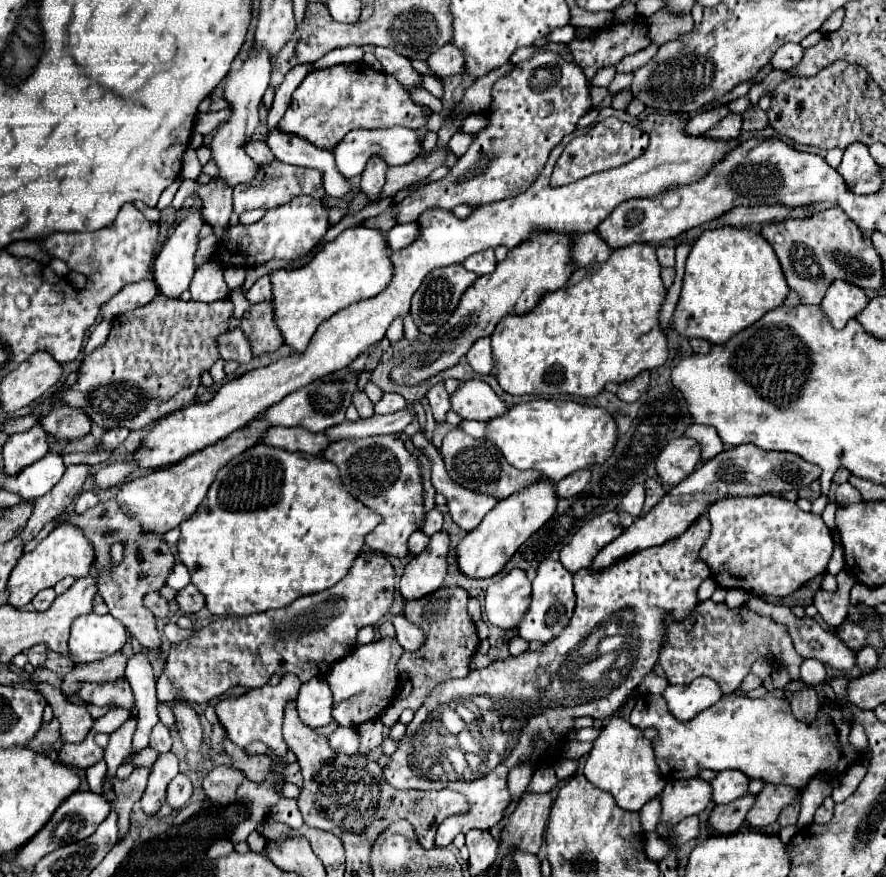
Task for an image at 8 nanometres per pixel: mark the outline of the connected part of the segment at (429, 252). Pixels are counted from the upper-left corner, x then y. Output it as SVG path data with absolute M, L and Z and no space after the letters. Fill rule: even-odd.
M650 113L642 121L632 123L640 131L644 131L650 137L648 149L632 159L630 163L624 163L620 167L592 173L588 177L582 177L570 185L564 187L550 187L550 173L552 165L556 163L558 155L562 153L562 147L570 143L576 135L584 133L582 129L576 129L574 133L566 135L550 153L550 159L546 167L542 169L542 175L528 187L528 191L508 197L502 201L494 201L488 205L480 205L472 211L468 219L454 217L452 211L432 207L430 211L424 211L418 217L420 225L420 239L416 239L414 245L394 251L392 253L392 265L394 265L394 277L390 281L390 287L382 291L380 295L358 301L336 315L332 315L328 321L324 321L318 331L314 333L312 341L308 343L304 353L296 353L290 357L282 357L276 363L268 367L252 369L228 383L224 383L216 395L208 403L192 403L184 409L178 409L166 417L162 417L154 429L144 437L136 453L130 461L120 461L114 465L108 465L100 469L94 477L96 485L106 489L112 485L120 485L128 473L134 471L134 467L154 467L162 469L172 463L178 463L186 459L188 455L214 445L216 441L226 439L236 429L244 427L248 421L256 419L262 411L268 407L280 403L286 395L310 385L312 381L336 373L344 367L348 367L358 355L368 351L372 345L376 345L388 331L390 323L394 319L404 319L410 315L410 301L416 289L420 287L422 279L436 267L446 267L452 263L462 263L466 257L484 251L494 249L498 245L506 245L508 249L520 245L534 227L544 229L556 229L556 231L572 231L572 233L586 233L598 227L622 201L634 199L634 197L656 197L672 187L682 187L696 183L704 179L716 163L720 163L732 149L740 145L738 139L712 139L706 135L688 135L686 125L690 117L680 115L666 115L666 113Z

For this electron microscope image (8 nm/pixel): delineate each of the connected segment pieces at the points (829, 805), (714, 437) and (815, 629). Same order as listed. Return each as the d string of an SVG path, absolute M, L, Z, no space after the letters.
M826 797L824 801L822 801L822 805L816 809L816 813L814 813L814 823L820 823L820 825L824 825L824 823L828 823L830 819L832 819L832 809L834 809L834 801L830 799L830 797Z
M690 425L686 431L686 437L692 437L702 445L702 459L712 459L720 451L724 451L724 443L720 441L718 433L710 425Z
M750 595L748 601L746 601L746 607L754 607L756 611L762 611L764 615L774 615L778 619L778 623L786 623L786 627L790 627L790 637L794 641L794 649L798 651L798 655L802 659L816 659L820 663L824 663L826 667L830 667L832 671L836 671L838 675L848 675L856 663L856 655L830 631L822 629L814 619L808 619L808 617L794 617L790 607L784 607L784 605L770 605L762 599L758 599L756 595Z

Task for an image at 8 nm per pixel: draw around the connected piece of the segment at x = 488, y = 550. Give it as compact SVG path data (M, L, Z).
M540 479L510 495L508 499L498 501L496 507L482 519L482 523L458 543L456 555L462 573L482 579L496 575L506 565L506 561L516 553L516 549L554 515L556 505L556 485L550 479Z

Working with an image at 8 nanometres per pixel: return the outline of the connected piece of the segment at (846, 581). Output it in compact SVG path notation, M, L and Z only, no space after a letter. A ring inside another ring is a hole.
M842 569L836 575L836 583L838 583L836 591L818 589L814 593L814 607L818 609L818 613L830 627L838 627L844 621L844 617L848 615L848 607L850 607L848 595L850 595L850 589L856 583L856 579L846 569Z

